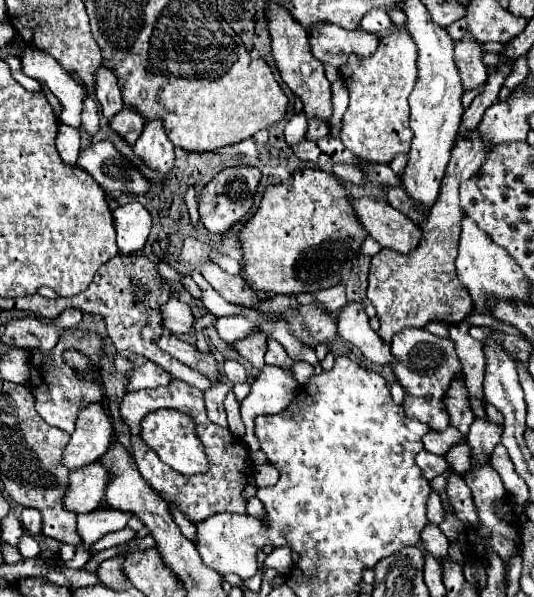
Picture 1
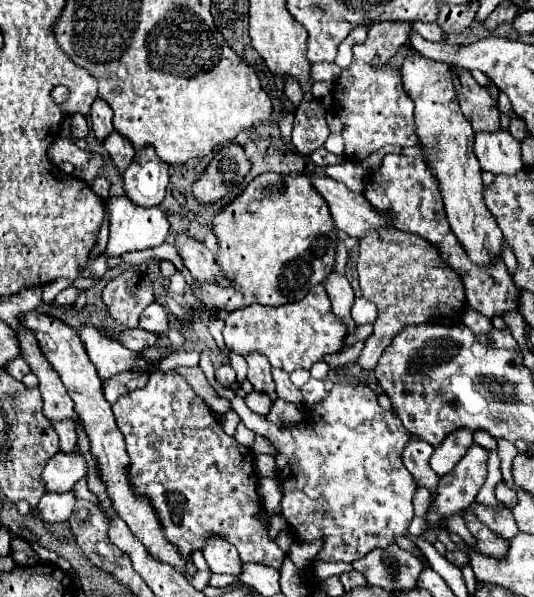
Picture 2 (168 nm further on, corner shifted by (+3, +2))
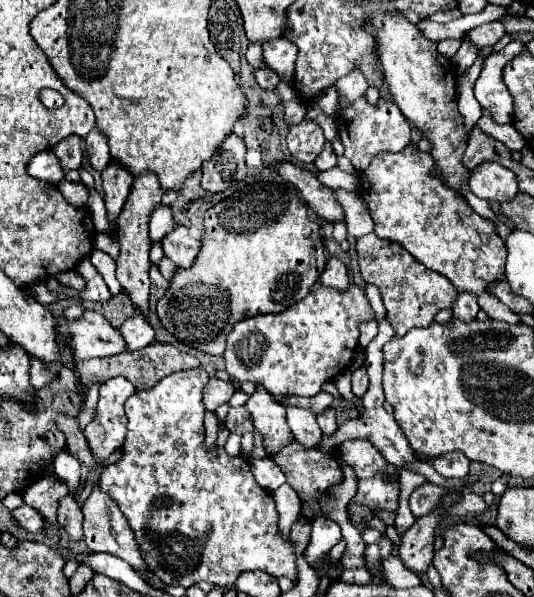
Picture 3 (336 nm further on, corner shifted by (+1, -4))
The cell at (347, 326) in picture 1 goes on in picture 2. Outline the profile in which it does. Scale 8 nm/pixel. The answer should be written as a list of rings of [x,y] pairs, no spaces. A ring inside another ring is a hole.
[[[332,271],[324,279],[324,287],[326,287],[326,293],[328,293],[330,301],[332,301],[332,311],[336,313],[336,317],[340,317],[340,321],[352,333],[354,327],[356,327],[352,317],[350,317],[350,309],[352,309],[352,303],[354,303],[354,293],[352,293],[352,287],[350,287],[348,279],[344,275]]]

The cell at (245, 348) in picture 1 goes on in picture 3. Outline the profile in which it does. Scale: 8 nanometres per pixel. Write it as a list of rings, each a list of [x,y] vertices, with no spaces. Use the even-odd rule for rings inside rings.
[[[256,383],[256,393],[252,393],[246,401],[246,409],[254,419],[254,427],[264,435],[268,455],[274,455],[292,441],[292,431],[286,425],[284,405],[278,403],[260,383]]]

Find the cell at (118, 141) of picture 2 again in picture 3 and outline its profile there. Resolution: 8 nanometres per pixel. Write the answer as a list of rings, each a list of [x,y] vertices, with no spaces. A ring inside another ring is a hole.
[[[110,161],[108,167],[102,171],[104,201],[106,201],[110,221],[114,221],[122,211],[122,205],[130,193],[132,181],[134,181],[134,175],[130,175],[130,171],[122,167],[118,161]]]

